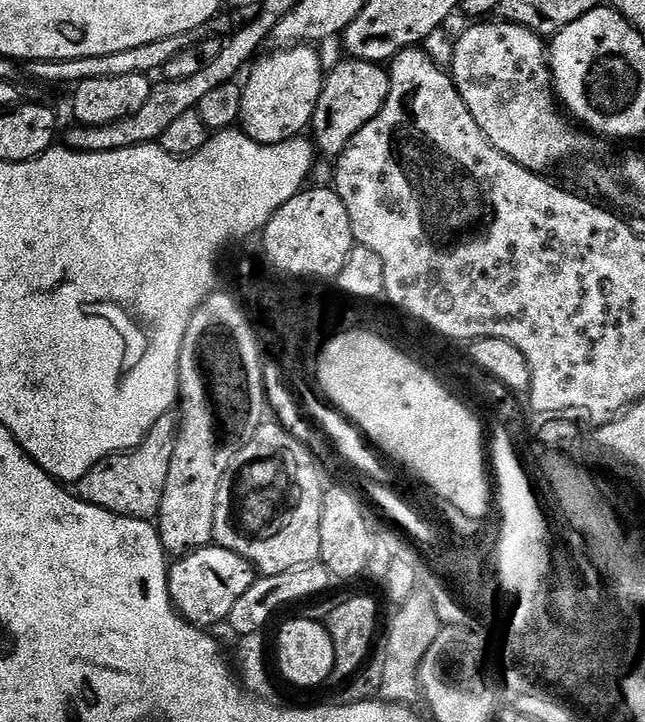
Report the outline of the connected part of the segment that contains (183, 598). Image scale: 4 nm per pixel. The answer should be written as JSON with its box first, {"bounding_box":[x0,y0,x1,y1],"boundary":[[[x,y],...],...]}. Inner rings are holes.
{"bounding_box":[168,546,258,630],"boundary":[[[219,546],[189,552],[179,557],[168,570],[172,605],[185,620],[205,630],[211,629],[211,624],[223,625],[230,610],[234,610],[234,602],[238,602],[238,598],[242,598],[257,579],[258,573],[249,560],[234,554],[234,550]]]}

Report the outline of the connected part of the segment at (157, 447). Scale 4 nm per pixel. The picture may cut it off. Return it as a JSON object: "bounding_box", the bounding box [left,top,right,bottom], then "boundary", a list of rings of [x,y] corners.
{"bounding_box":[75,411,179,521],"boundary":[[[175,411],[162,414],[137,448],[99,460],[82,479],[76,481],[75,491],[81,500],[119,516],[146,521],[159,517],[166,478],[170,474],[170,458],[174,458],[174,446],[179,435],[179,415]]]}

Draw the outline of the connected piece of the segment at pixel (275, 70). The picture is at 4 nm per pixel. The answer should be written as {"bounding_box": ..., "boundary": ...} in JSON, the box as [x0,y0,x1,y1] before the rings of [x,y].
{"bounding_box":[240,44,326,144],"boundary":[[[294,44],[291,46],[280,46],[267,56],[261,55],[259,59],[251,65],[247,73],[248,81],[243,81],[242,87],[242,114],[240,124],[242,131],[254,142],[259,144],[277,144],[293,140],[295,136],[301,135],[311,125],[312,115],[318,106],[318,98],[322,94],[326,67],[320,61],[317,49],[311,44]]]}

